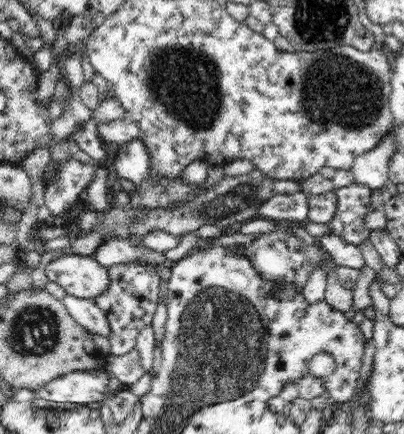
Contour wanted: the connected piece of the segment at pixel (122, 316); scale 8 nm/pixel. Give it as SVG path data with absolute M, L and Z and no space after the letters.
M113 264L106 268L107 279L109 279L107 290L101 292L99 296L95 296L93 302L107 316L108 339L111 348L109 354L121 356L136 347L139 341L137 334L153 320L153 314L158 305L160 277L157 271L145 264Z

